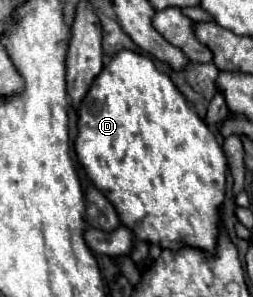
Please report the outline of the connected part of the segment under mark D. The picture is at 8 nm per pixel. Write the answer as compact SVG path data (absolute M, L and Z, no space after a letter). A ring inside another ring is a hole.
M131 50L113 54L81 100L77 116L75 154L79 164L91 182L111 200L121 222L131 228L139 240L171 250L183 246L215 250L215 234L219 234L221 220L219 210L225 200L227 158L215 134L187 104L171 78L157 70L149 56Z

